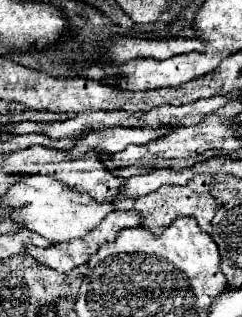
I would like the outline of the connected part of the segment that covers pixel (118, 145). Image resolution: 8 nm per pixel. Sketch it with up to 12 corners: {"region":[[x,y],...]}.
{"region":[[108,128],[88,134],[68,154],[88,150],[116,154],[144,146],[168,128]]}

